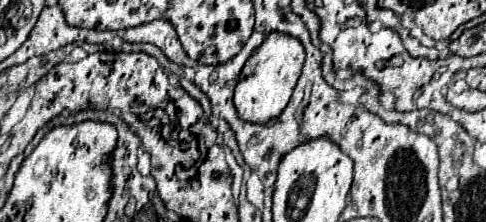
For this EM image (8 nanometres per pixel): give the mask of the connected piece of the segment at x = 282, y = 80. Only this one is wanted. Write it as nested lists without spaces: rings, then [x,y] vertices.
[[[279,31],[269,33],[263,39],[263,43],[251,53],[247,63],[243,65],[243,71],[239,73],[235,95],[233,95],[233,103],[239,119],[259,125],[279,119],[297,85],[303,61],[305,61],[305,49],[297,37]]]

